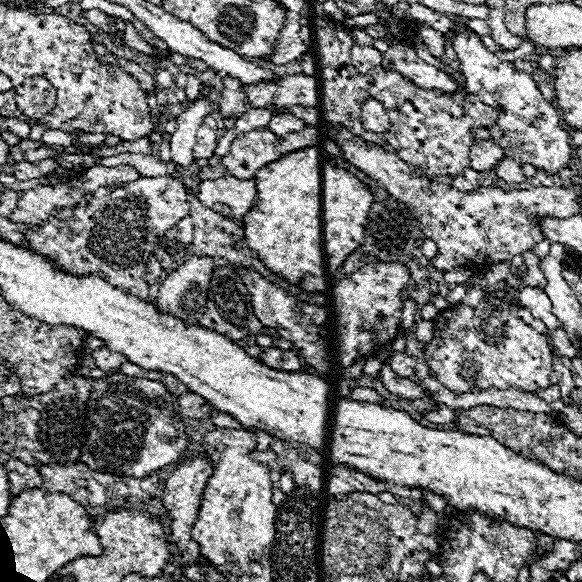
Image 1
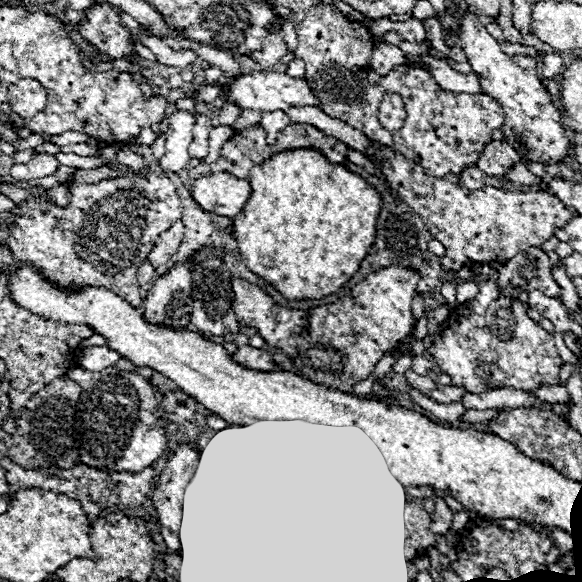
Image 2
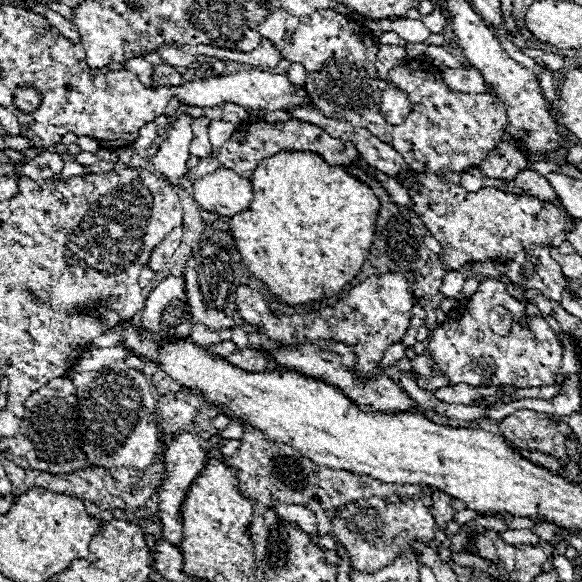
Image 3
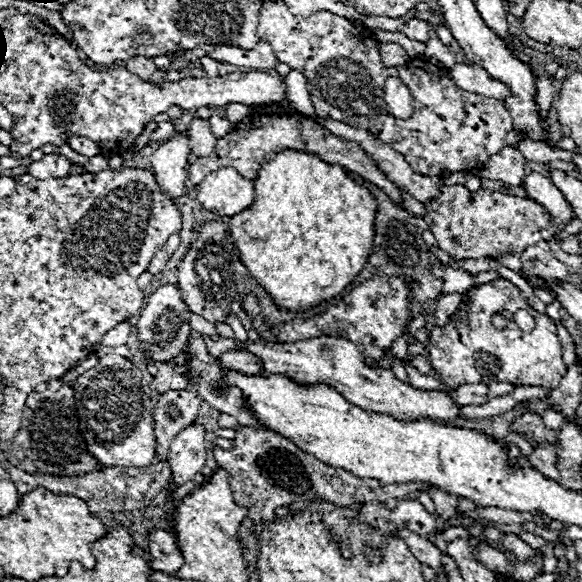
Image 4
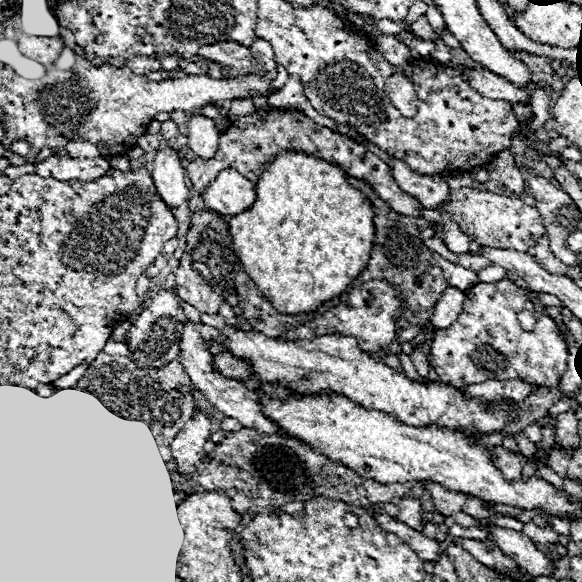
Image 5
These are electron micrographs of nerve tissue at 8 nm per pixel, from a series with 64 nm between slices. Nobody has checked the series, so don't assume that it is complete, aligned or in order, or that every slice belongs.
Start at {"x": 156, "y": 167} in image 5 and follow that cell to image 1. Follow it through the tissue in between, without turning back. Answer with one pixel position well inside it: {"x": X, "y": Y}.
{"x": 182, "y": 143}

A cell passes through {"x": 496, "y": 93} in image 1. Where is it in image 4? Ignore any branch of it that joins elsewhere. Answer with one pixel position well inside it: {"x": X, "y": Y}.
{"x": 481, "y": 47}

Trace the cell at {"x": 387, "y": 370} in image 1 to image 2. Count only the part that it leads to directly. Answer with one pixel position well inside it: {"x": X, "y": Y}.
{"x": 444, "y": 394}

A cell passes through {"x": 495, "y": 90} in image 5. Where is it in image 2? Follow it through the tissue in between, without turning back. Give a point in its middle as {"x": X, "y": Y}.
{"x": 450, "y": 80}

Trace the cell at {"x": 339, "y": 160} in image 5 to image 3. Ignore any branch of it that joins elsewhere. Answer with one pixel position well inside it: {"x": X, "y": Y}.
{"x": 255, "y": 140}

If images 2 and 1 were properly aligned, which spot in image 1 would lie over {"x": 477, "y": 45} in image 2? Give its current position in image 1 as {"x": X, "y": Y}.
{"x": 466, "y": 45}

